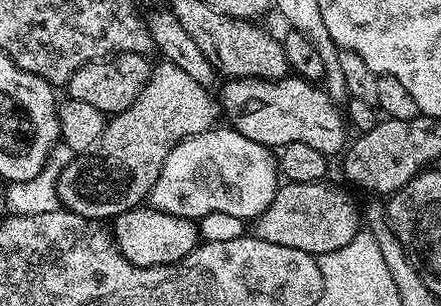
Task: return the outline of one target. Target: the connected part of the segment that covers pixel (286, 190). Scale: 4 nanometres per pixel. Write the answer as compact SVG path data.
M326 180L282 184L275 192L270 207L256 219L253 226L254 236L265 242L295 247L316 257L345 247L361 231L359 213L352 197Z

